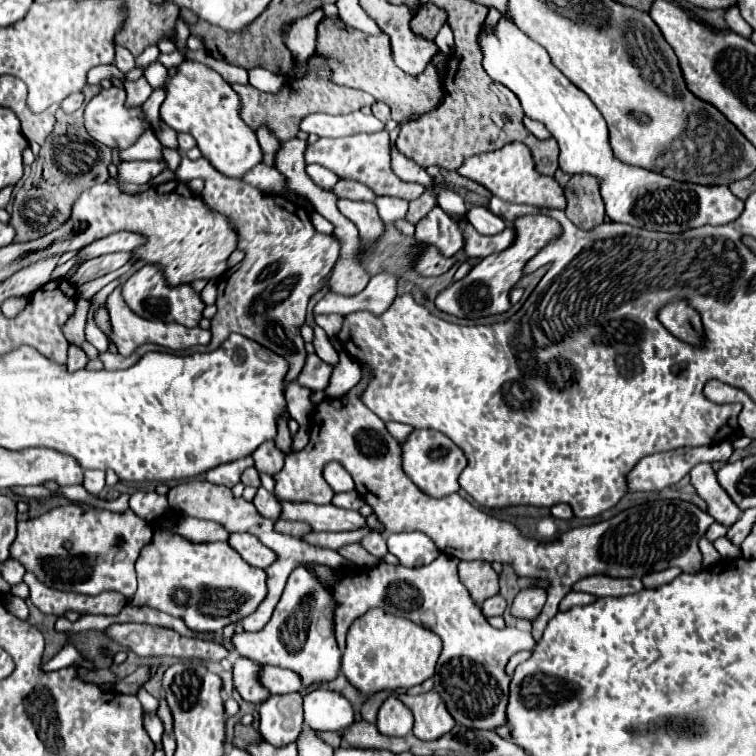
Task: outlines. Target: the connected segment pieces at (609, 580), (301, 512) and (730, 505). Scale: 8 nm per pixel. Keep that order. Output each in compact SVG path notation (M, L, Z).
M589 575L573 585L573 591L585 591L585 593L593 593L597 597L619 597L619 595L627 595L627 593L637 593L641 589L643 589L643 585L641 585L641 579L637 579L637 577L615 579L615 577L607 577L607 575Z
M279 499L279 503L281 503L279 519L303 521L313 531L351 531L365 525L365 517L359 515L357 511L339 509L331 503L315 505L311 501L293 503L285 499Z
M697 463L691 469L691 485L695 485L695 491L707 501L707 511L717 523L731 527L739 519L741 511L719 485L711 463Z

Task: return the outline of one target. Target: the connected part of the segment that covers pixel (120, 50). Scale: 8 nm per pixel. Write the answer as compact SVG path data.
M117 45L115 51L117 51L117 55L115 55L115 67L119 71L123 71L123 73L131 71L135 67L135 57L125 47L119 47L119 45Z

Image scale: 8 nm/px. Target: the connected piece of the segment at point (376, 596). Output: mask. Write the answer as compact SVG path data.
M441 553L433 563L415 569L379 563L373 569L349 569L339 573L339 583L329 587L337 601L333 615L335 639L339 649L344 651L349 625L371 607L403 615L435 631L443 641L443 651L433 677L435 691L443 697L457 723L469 729L495 729L505 725L505 707L509 697L509 675L503 671L505 663L517 651L535 647L535 639L531 637L532 624L518 620L516 627L493 629L481 609L473 599L469 599L465 585L459 583L457 563L457 557Z

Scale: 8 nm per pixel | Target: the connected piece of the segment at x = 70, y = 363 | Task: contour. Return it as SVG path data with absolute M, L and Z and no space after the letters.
M71 345L71 347L69 347L69 359L67 359L67 367L69 367L69 371L83 369L85 363L87 363L87 355L85 355L85 351L83 351L81 347L77 347L77 345Z

